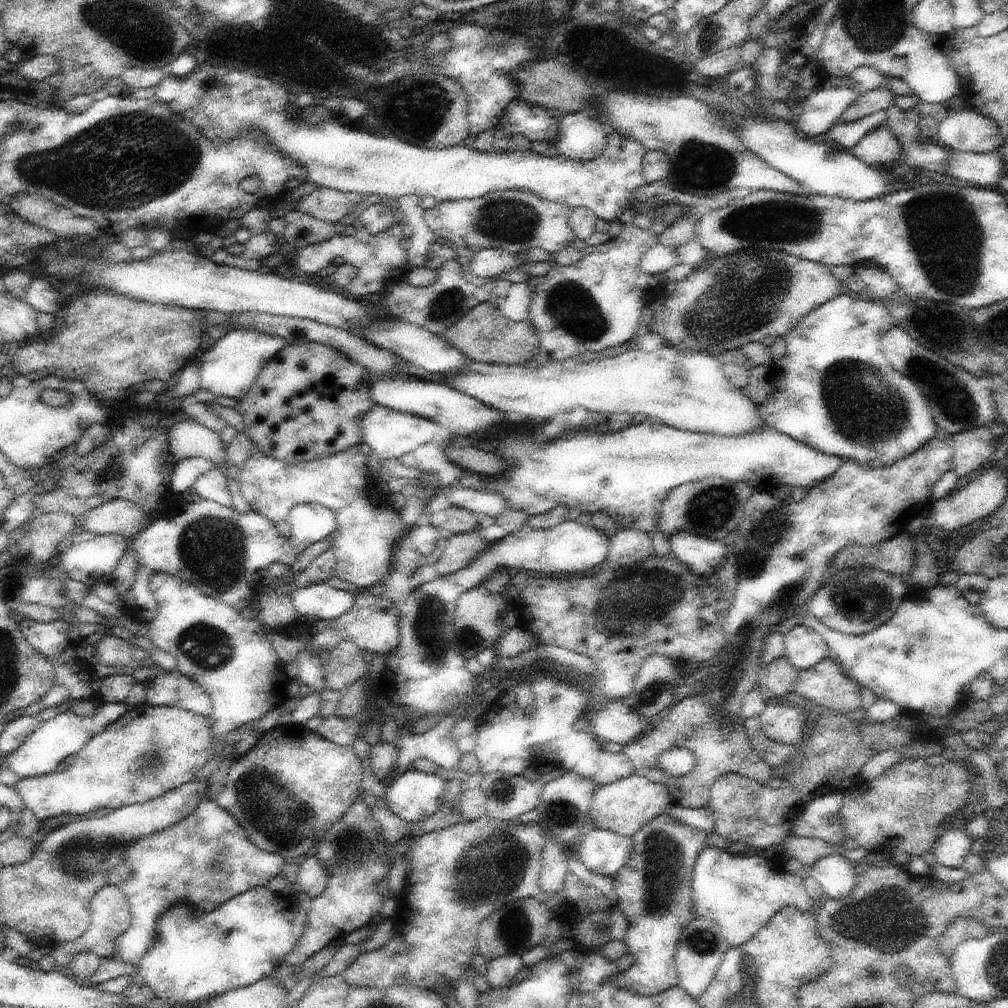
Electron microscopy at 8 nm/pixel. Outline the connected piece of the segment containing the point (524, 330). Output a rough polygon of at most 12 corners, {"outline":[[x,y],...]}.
{"outline":[[486,302],[442,337],[470,361],[531,362],[540,336]]}

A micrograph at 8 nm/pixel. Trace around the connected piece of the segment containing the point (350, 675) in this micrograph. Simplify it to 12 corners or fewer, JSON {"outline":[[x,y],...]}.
{"outline":[[343,641],[324,664],[326,688],[345,692],[365,676],[369,656]]}

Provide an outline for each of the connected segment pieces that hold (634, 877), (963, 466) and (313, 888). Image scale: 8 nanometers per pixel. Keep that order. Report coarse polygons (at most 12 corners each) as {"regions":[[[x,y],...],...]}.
{"regions":[[[658,816],[612,879],[634,962],[610,984],[679,987],[706,833]],[[989,428],[953,436],[953,471],[959,478],[982,468],[999,438]],[[316,858],[302,862],[295,887],[314,899],[326,891],[328,868]]]}

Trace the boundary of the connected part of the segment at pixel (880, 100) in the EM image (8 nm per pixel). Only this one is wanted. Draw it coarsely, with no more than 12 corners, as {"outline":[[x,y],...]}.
{"outline":[[890,88],[860,94],[840,116],[854,123],[894,105]]}

